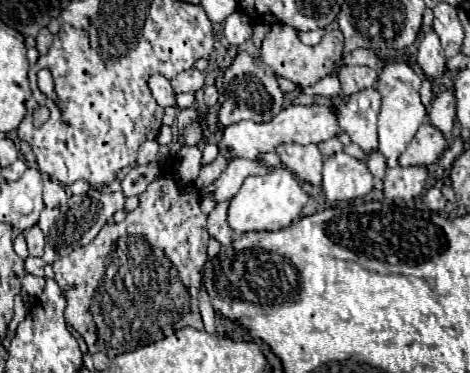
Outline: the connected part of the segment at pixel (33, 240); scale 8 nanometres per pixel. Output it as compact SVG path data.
M32 226L30 230L24 232L26 236L26 242L28 242L28 250L30 250L30 256L42 256L42 250L44 250L44 234L38 226Z

